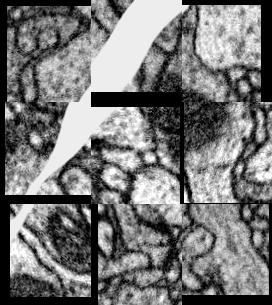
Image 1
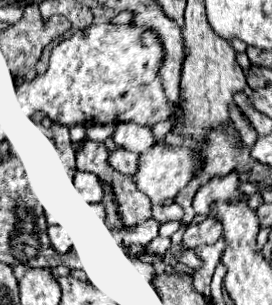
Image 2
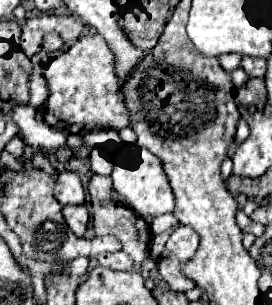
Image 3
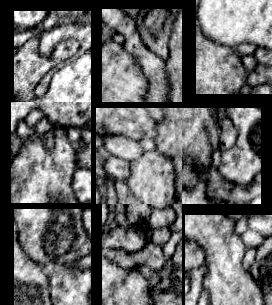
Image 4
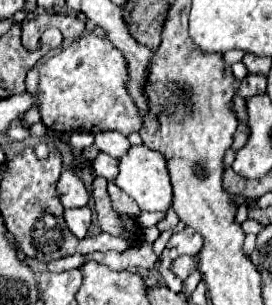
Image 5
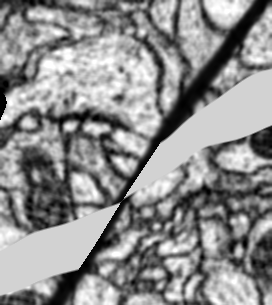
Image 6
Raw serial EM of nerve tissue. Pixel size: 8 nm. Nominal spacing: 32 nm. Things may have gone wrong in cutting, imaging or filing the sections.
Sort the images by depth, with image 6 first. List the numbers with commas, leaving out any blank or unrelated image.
6, 2, 4, 5, 1, 3

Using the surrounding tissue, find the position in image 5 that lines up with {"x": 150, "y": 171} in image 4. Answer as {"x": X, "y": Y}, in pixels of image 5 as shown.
{"x": 144, "y": 168}

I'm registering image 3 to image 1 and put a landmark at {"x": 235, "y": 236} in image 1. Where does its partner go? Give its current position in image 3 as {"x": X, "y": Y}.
{"x": 226, "y": 239}

